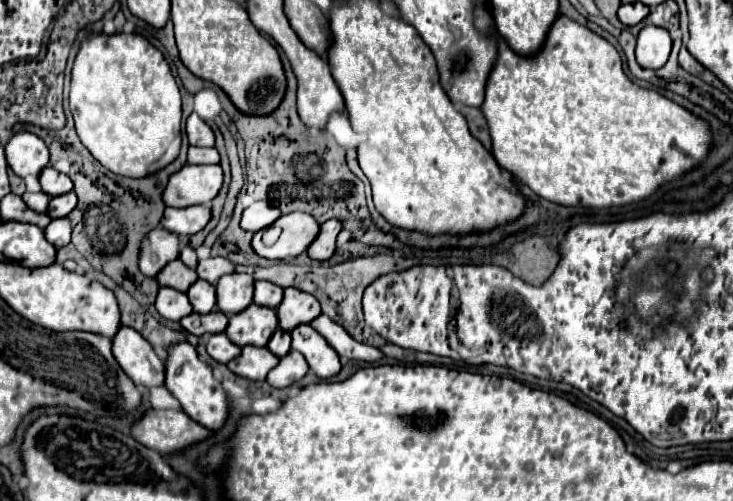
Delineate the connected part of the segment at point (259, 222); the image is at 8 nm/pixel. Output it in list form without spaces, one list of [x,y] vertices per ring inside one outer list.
[[[255,202],[243,212],[241,228],[247,232],[259,232],[259,230],[271,226],[275,222],[275,218],[279,218],[279,216],[281,216],[279,208],[271,206],[269,202]]]

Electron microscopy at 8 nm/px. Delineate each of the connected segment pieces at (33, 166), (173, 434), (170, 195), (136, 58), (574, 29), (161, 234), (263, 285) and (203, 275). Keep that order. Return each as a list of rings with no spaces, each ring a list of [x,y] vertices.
[[[29,132],[15,134],[5,146],[9,168],[19,176],[39,176],[41,170],[49,164],[49,150],[45,142]]]
[[[147,410],[131,426],[131,436],[143,446],[167,456],[189,444],[205,440],[211,432],[193,422],[181,410]]]
[[[183,166],[177,174],[169,178],[169,184],[163,192],[167,206],[187,208],[195,204],[209,204],[223,186],[221,166]]]
[[[139,34],[87,36],[73,64],[69,102],[83,146],[113,174],[143,178],[179,156],[179,88],[163,54]]]
[[[559,14],[557,20],[551,24],[545,44],[543,48],[539,48],[537,54],[533,56],[519,56],[515,54],[507,42],[497,36],[497,58],[495,64],[489,72],[487,78],[487,86],[485,86],[485,100],[481,104],[481,114],[487,120],[489,126],[489,134],[491,134],[491,154],[495,156],[497,164],[511,172],[513,176],[517,176],[517,180],[521,180],[523,184],[527,184],[537,196],[549,200],[549,202],[557,202],[563,206],[587,206],[587,208],[607,208],[607,206],[625,206],[629,202],[637,202],[641,198],[647,198],[653,194],[653,190],[657,190],[663,182],[677,178],[679,174],[695,168],[709,152],[711,148],[711,130],[709,124],[697,116],[693,116],[691,112],[687,112],[685,108],[681,108],[679,104],[675,104],[673,100],[657,94],[655,90],[643,90],[641,86],[633,84],[625,72],[623,72],[623,64],[621,64],[621,56],[619,52],[601,36],[597,36],[595,32],[591,32],[589,28],[573,22],[571,18]]]
[[[157,228],[149,232],[141,244],[139,268],[145,276],[157,276],[177,256],[179,256],[179,236],[163,228]]]
[[[255,282],[255,298],[253,298],[255,304],[275,310],[281,300],[283,300],[283,288],[271,282]]]
[[[207,258],[199,260],[197,264],[197,274],[201,280],[207,280],[211,284],[217,284],[217,280],[225,274],[233,274],[233,264],[227,258]]]

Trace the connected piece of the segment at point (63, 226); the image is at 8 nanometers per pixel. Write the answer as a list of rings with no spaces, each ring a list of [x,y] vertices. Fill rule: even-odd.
[[[57,218],[53,220],[47,230],[45,230],[45,238],[55,246],[55,248],[63,248],[71,242],[71,222],[69,218]]]

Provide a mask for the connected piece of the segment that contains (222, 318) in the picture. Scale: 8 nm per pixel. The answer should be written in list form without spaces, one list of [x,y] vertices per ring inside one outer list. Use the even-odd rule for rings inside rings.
[[[213,310],[209,314],[189,314],[181,320],[181,326],[195,336],[205,336],[205,334],[219,334],[227,328],[227,316],[219,310]]]

